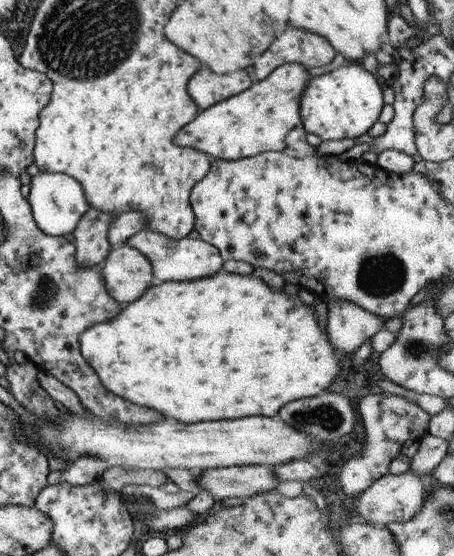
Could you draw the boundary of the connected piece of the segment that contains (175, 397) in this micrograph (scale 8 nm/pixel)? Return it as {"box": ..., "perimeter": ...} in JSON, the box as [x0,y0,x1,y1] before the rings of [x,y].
{"box":[80,270,348,424],"perimeter":[[[218,270],[214,275],[196,278],[190,281],[165,281],[150,286],[139,300],[125,305],[120,315],[114,319],[93,325],[80,336],[80,349],[85,360],[94,368],[102,384],[114,395],[129,399],[132,403],[147,408],[157,409],[165,417],[174,417],[180,423],[195,424],[200,422],[213,422],[216,420],[235,420],[250,416],[266,416],[272,418],[278,415],[287,403],[300,398],[311,398],[324,392],[336,379],[340,379],[342,366],[348,361],[337,355],[329,337],[327,326],[320,327],[316,309],[313,305],[304,305],[297,296],[291,297],[284,290],[270,288],[262,278],[252,277],[251,274],[233,274],[225,270]]]}

